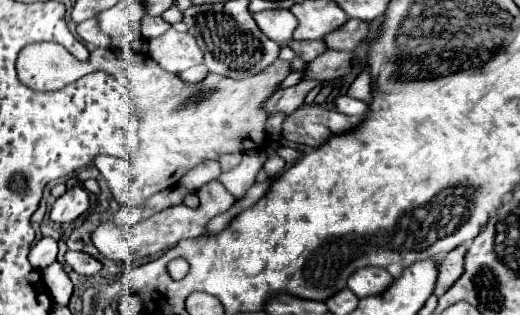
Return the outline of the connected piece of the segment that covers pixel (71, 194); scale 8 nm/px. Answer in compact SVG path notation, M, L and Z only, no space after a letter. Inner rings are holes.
M75 186L73 190L67 190L67 196L61 196L61 198L55 200L49 218L53 222L57 222L57 224L73 222L87 208L89 208L89 194L87 194L87 190Z

